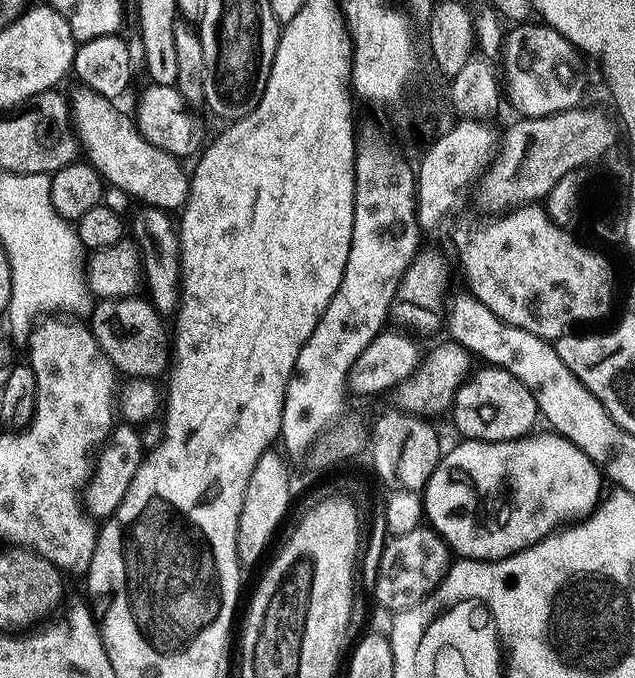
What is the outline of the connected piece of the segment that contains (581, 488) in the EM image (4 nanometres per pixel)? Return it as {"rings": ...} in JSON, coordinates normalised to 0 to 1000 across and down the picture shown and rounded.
{"rings":[[[857,634],[852,643],[846,640],[833,640],[822,643],[816,649],[734,649],[726,647],[724,655],[718,655],[712,662],[709,659],[698,668],[690,681],[688,692],[674,708],[665,724],[665,736],[668,740],[668,760],[672,771],[687,780],[687,786],[706,801],[707,810],[720,822],[732,826],[795,826],[800,820],[809,819],[813,814],[822,814],[827,808],[858,796],[861,791],[868,791],[871,785],[887,780],[890,776],[899,774],[902,770],[918,768],[939,754],[948,737],[948,724],[945,726],[945,702],[948,708],[946,686],[939,684],[921,667],[910,658],[904,658],[904,652],[898,652],[888,643],[877,643],[868,634]]]}

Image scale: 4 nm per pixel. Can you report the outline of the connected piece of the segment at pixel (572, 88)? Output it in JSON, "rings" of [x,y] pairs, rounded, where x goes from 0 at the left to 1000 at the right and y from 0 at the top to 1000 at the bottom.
{"rings":[[[814,34],[806,41],[808,47],[800,47],[792,55],[791,130],[797,137],[798,152],[802,147],[825,174],[893,165],[915,152],[913,130],[907,125],[907,106],[901,102],[909,78],[885,50],[879,50],[871,41],[838,34]]]}

